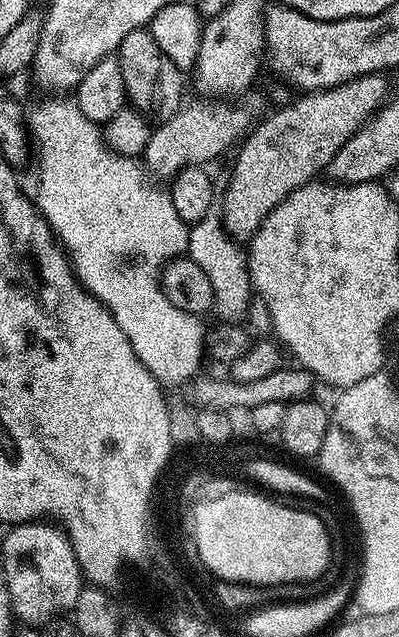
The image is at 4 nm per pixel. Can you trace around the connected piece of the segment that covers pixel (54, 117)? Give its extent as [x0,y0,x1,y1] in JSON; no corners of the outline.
[29,96,205,387]

